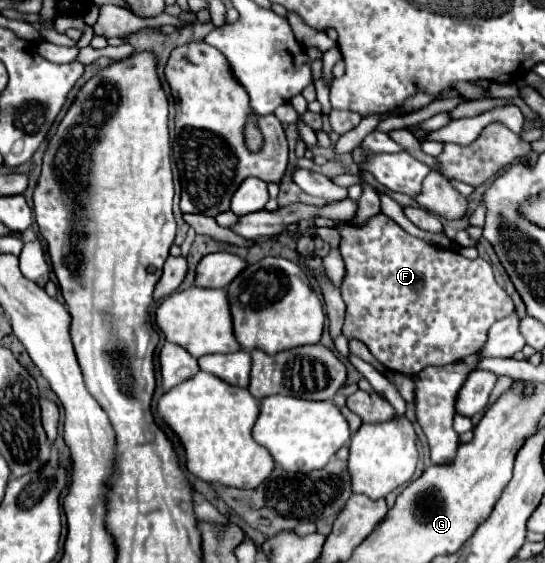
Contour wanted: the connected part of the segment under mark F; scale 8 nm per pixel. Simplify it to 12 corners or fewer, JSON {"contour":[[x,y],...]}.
{"contour":[[338,224],[344,336],[416,376],[514,312],[484,258]]}

